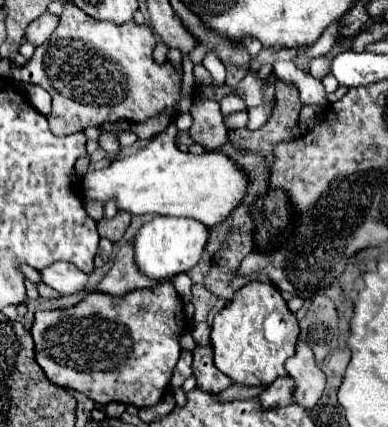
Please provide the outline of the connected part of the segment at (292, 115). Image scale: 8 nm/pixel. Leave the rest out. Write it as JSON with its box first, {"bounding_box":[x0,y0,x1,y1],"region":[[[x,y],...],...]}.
{"bounding_box":[229,83,303,165],"region":[[[277,83],[277,105],[273,109],[273,117],[257,131],[229,131],[229,141],[245,141],[237,145],[237,149],[259,151],[263,159],[271,165],[273,161],[273,145],[279,141],[293,141],[295,135],[291,129],[299,123],[299,111],[303,107],[295,85]]]}

